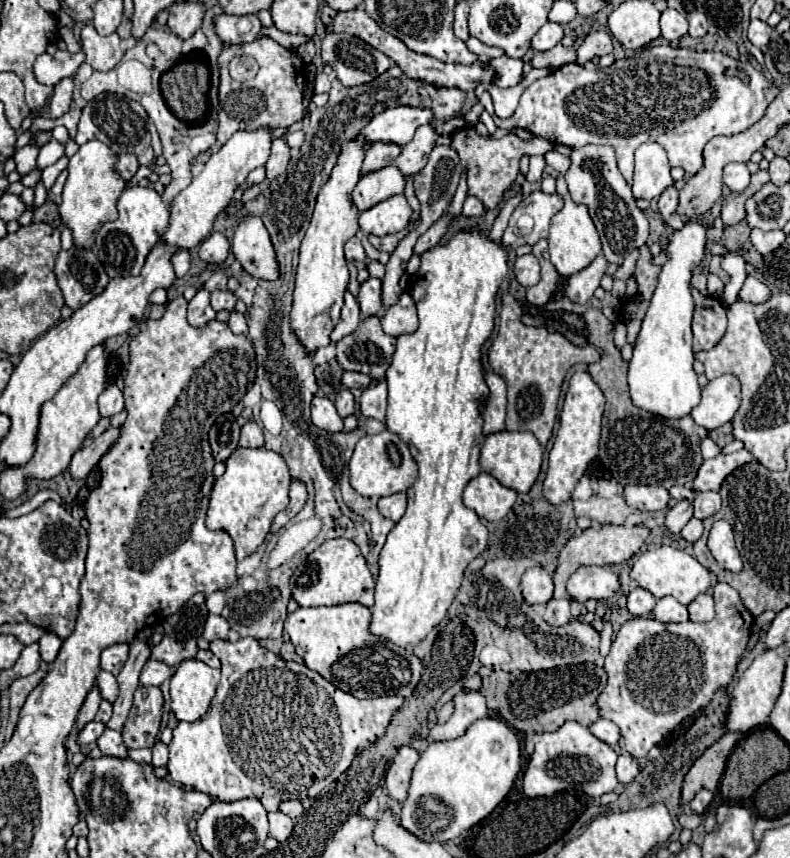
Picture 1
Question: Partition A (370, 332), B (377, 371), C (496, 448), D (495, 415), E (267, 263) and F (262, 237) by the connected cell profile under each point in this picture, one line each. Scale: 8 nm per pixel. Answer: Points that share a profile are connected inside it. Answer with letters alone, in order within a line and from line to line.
A B
C
D
E F

